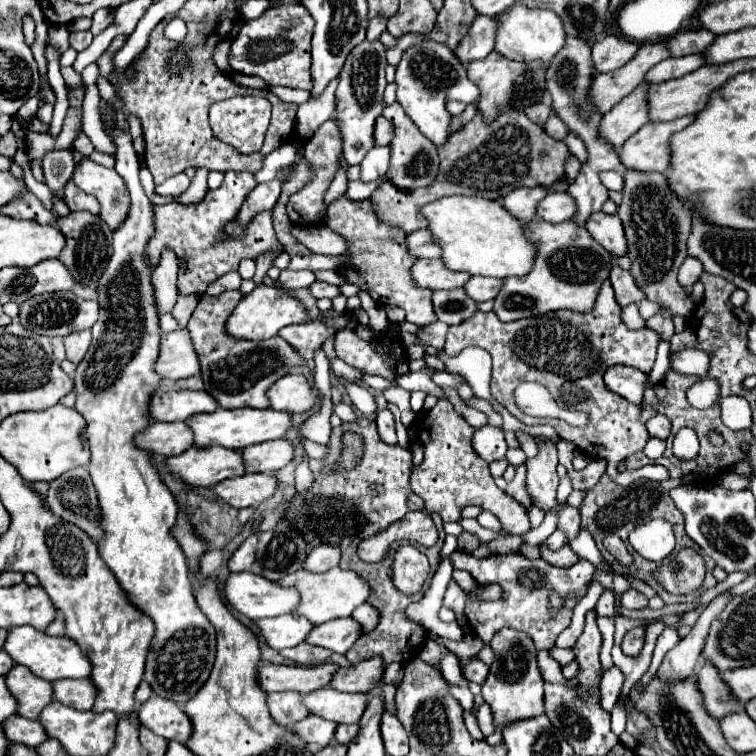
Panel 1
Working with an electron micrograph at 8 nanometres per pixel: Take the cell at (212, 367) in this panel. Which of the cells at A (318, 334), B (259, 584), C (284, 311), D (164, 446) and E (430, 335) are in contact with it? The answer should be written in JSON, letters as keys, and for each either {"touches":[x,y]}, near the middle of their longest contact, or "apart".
{"A":{"touches":[293,348]},"B":"apart","C":{"touches":[240,338]},"D":"apart","E":"apart"}

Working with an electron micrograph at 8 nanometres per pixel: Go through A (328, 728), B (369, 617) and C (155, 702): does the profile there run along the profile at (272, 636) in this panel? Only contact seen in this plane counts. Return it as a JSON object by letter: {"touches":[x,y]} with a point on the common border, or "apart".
{"A":"apart","B":"apart","C":"apart"}

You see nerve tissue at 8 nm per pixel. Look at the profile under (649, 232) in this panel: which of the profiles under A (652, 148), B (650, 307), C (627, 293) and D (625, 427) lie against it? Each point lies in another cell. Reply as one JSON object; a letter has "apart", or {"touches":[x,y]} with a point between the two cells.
{"A":{"touches":[645,172]},"B":{"touches":[657,303]},"C":{"touches":[637,283]},"D":{"touches":[655,332]}}

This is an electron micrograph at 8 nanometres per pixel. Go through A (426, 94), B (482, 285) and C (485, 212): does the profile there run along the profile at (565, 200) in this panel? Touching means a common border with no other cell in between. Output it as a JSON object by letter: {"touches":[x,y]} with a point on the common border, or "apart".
{"A":"apart","B":"apart","C":"apart"}

